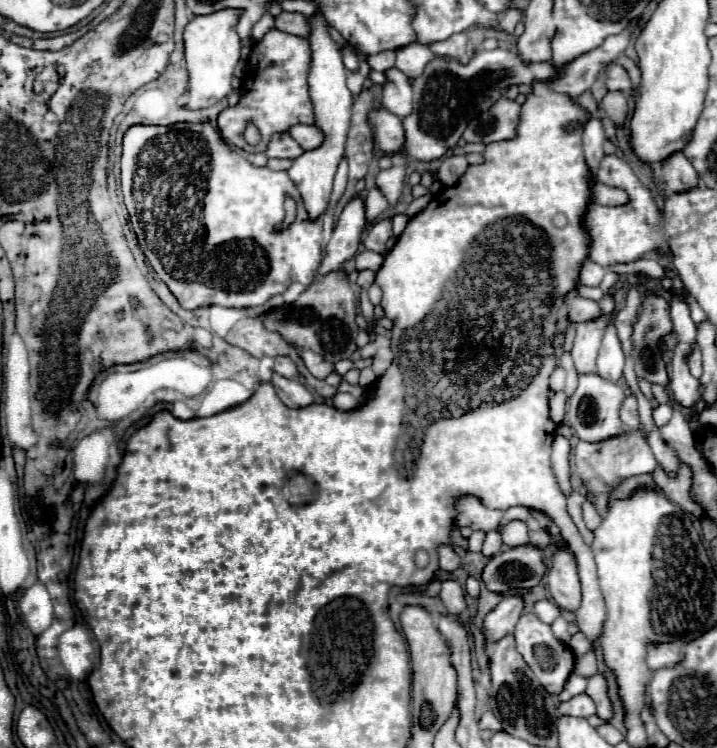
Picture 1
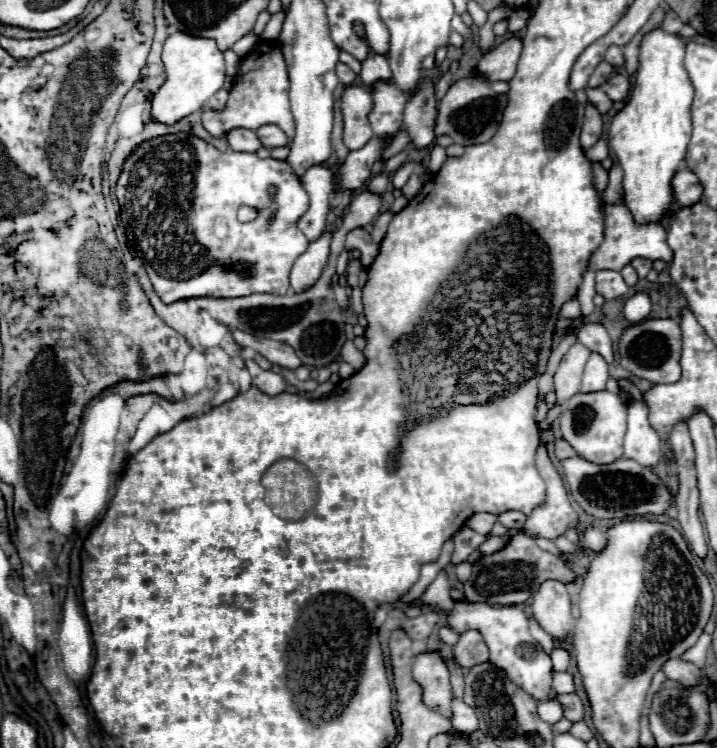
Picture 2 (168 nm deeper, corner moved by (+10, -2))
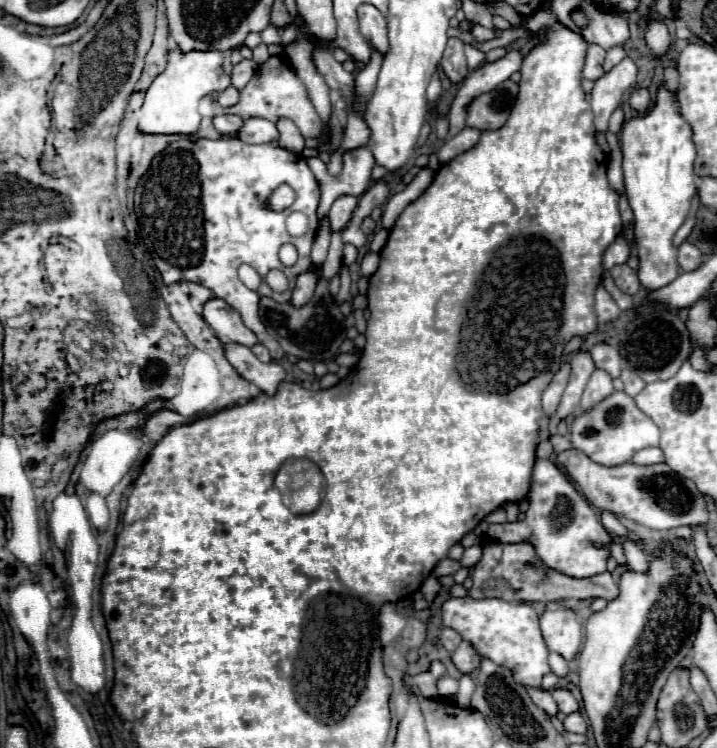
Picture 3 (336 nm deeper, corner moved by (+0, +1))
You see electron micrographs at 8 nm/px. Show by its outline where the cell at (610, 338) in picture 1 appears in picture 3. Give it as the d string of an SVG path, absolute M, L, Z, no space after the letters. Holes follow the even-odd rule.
M595 369L587 387L585 387L585 393L583 393L583 399L581 399L581 409L589 409L593 407L595 403L599 403L601 399L605 399L607 395L611 395L615 389L613 389L613 379L609 373L603 373L603 369Z

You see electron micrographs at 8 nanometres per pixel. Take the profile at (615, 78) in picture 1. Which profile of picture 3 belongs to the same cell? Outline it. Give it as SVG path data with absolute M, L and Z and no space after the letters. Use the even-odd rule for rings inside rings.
M633 89L631 95L629 95L629 105L639 111L639 113L645 113L647 107L651 103L651 97L649 97L649 91L647 89Z

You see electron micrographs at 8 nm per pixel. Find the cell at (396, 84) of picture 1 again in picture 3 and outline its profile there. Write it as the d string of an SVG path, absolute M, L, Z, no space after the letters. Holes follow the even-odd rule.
M361 5L357 9L357 15L359 15L359 31L363 39L369 43L369 47L379 49L379 53L385 55L389 49L385 17L373 5Z

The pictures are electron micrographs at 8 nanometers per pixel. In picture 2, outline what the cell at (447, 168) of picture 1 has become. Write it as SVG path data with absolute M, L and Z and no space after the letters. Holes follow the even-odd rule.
M433 146L431 148L431 162L429 162L429 168L431 168L431 172L435 174L437 172L437 168L441 168L441 164L447 160L447 154L445 154L445 148L441 148L441 146Z

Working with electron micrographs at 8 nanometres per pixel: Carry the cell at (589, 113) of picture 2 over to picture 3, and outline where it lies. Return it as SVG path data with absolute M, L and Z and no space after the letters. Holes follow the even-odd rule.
M625 57L619 65L615 65L609 73L595 81L591 93L591 107L595 115L595 129L597 133L607 133L607 123L615 107L619 107L625 95L633 89L637 81L637 67L635 63Z

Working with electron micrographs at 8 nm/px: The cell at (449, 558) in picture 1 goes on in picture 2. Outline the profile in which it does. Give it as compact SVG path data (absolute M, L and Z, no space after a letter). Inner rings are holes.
M445 572L437 574L437 578L421 594L419 602L425 606L431 606L431 608L441 608L447 614L447 626L459 634L467 632L467 630L477 630L489 648L491 664L501 668L513 684L517 684L523 692L527 692L537 702L549 698L551 676L553 676L551 658L545 652L541 652L541 646L531 638L529 618L527 618L527 612L523 610L523 606L489 606L487 602L455 601L450 596L449 580L447 580Z

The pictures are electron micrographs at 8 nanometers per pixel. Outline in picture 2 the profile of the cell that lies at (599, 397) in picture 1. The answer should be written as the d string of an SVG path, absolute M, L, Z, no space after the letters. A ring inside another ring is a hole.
M601 390L591 394L577 394L559 416L559 428L563 438L573 450L593 464L611 464L623 456L623 436L627 430L627 402L619 394Z

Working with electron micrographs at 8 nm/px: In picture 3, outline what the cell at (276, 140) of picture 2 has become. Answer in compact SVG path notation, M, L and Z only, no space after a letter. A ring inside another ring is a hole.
M249 119L239 131L239 139L245 143L271 143L279 139L279 131L273 121Z

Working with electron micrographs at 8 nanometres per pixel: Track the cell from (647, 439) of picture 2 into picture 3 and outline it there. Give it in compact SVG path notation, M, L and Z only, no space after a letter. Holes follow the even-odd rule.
M647 447L647 449L641 449L639 453L635 453L631 461L639 463L639 465L655 465L655 463L663 461L663 451L659 447Z

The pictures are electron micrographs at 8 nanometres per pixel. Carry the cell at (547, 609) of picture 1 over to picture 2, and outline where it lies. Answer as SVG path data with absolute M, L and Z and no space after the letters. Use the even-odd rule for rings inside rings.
M533 618L529 622L531 622L531 636L541 644L545 654L551 654L551 650L555 648L555 640L547 632L541 632L541 628L537 628L537 622Z

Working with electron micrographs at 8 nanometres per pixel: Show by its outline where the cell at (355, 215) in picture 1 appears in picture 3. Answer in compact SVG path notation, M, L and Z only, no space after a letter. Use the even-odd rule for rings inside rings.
M309 267L305 273L301 273L301 275L297 277L297 285L295 285L291 303L293 303L295 307L305 305L305 303L313 297L313 291L315 291L315 287L317 287L317 281L319 281L319 273L317 273L315 267Z

